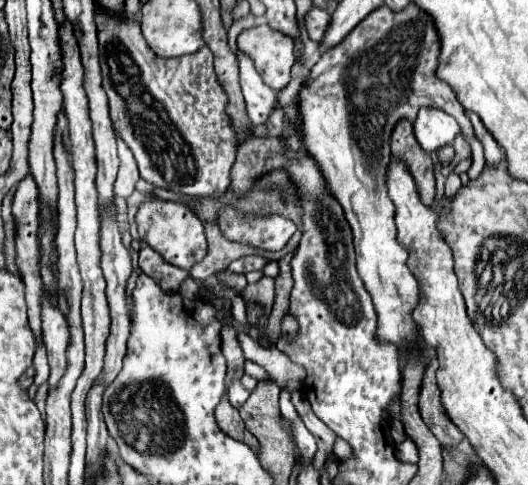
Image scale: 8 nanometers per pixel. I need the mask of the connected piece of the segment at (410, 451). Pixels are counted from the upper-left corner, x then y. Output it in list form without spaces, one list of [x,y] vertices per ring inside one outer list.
[[[406,438],[404,442],[396,446],[396,454],[399,460],[403,462],[417,464],[418,450],[414,442]]]

